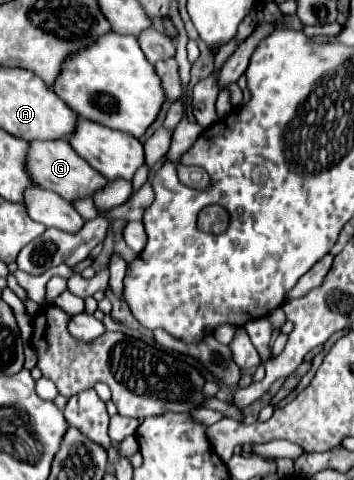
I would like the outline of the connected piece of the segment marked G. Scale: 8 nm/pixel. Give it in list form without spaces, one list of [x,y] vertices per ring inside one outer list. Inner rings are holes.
[[[46,140],[46,142],[30,142],[30,154],[26,168],[32,176],[32,180],[46,190],[52,190],[60,194],[68,202],[76,202],[82,198],[92,198],[96,192],[100,192],[106,186],[106,178],[96,172],[86,160],[82,160],[74,148],[70,148],[68,140]]]

